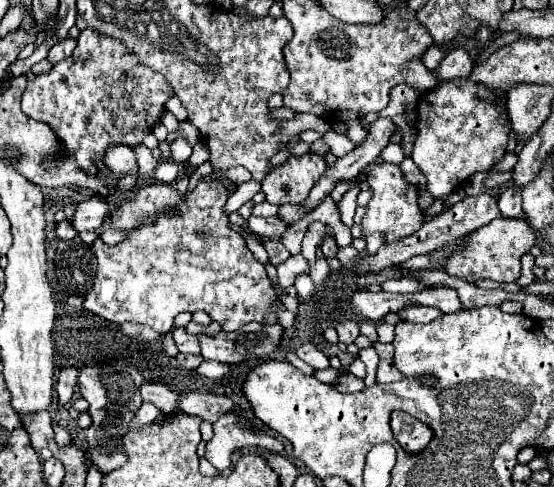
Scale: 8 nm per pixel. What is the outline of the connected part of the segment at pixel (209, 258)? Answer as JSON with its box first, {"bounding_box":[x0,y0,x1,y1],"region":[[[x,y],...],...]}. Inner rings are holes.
{"bounding_box":[83,181,295,333],"region":[[[199,181],[195,191],[187,193],[187,199],[183,201],[171,185],[165,183],[153,183],[147,187],[137,187],[137,191],[127,197],[125,201],[117,203],[117,209],[111,215],[111,225],[115,231],[129,231],[127,239],[119,245],[105,245],[103,241],[95,241],[93,251],[97,257],[97,275],[93,279],[91,291],[87,291],[83,299],[83,307],[107,321],[113,323],[145,323],[153,327],[157,333],[167,333],[173,327],[173,319],[183,313],[195,313],[205,311],[215,323],[221,325],[223,331],[235,331],[251,321],[265,323],[265,313],[275,307],[275,315],[281,327],[293,327],[295,315],[289,313],[281,303],[277,303],[277,295],[273,291],[273,285],[265,273],[263,263],[259,263],[251,251],[245,247],[245,239],[229,229],[227,213],[223,211],[225,201],[229,199],[229,193],[223,189],[219,181],[203,183]],[[173,203],[181,209],[181,215],[167,217],[165,209]],[[161,209],[161,215],[155,225],[141,225],[135,227],[137,219],[151,219],[155,211]]]}

